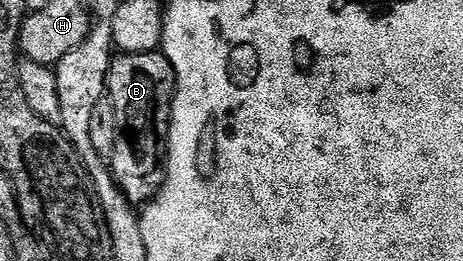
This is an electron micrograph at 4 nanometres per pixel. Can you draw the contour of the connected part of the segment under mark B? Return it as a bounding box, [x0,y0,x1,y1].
[106,53,175,205]

